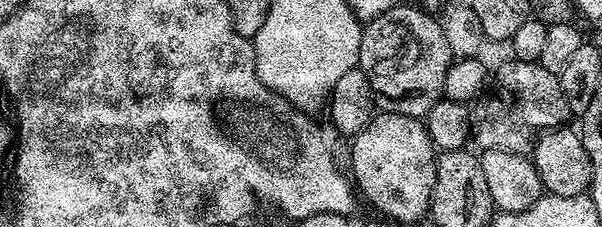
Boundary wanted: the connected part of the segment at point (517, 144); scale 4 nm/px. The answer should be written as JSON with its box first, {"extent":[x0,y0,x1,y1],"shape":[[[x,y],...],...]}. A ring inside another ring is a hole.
{"extent":[469,59,570,155],"shape":[[[513,59],[508,62],[498,69],[494,79],[492,76],[487,94],[472,104],[469,134],[481,151],[503,149],[507,153],[529,155],[535,146],[533,131],[544,133],[570,122],[567,97],[563,97],[559,76],[547,73],[539,61],[528,63]]]}

